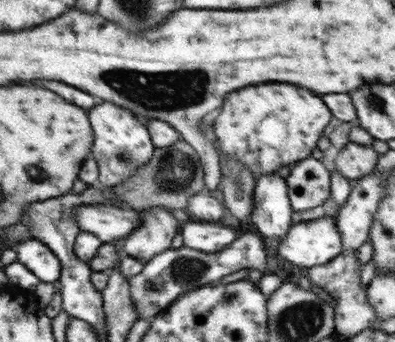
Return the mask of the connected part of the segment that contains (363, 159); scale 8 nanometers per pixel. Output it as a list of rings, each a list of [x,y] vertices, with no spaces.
[[[347,140],[335,158],[335,166],[347,179],[361,179],[373,173],[379,163],[377,150]]]

